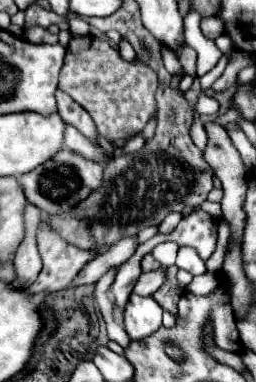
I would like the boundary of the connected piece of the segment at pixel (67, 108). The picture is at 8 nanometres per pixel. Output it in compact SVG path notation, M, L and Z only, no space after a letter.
M57 89L57 109L65 123L75 125L83 135L87 135L91 141L95 141L97 129L95 129L91 115L73 97L65 95L65 91L61 91L61 89Z

